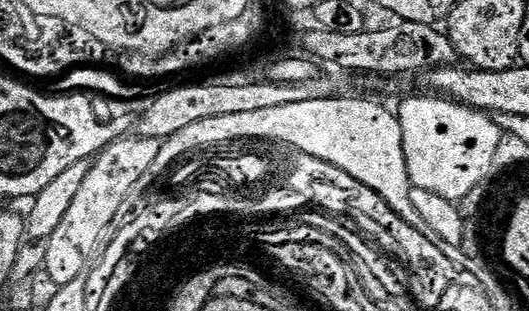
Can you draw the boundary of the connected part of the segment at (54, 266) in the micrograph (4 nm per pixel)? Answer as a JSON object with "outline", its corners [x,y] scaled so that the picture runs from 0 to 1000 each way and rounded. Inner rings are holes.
{"outline":[[[261,437],[236,444],[231,457],[216,450],[170,518],[168,550],[164,566],[157,566],[157,595],[149,601],[149,621],[144,624],[134,669],[127,669],[127,685],[119,691],[112,733],[104,733],[102,752],[96,756],[96,785],[89,785],[89,823],[81,865],[110,920],[134,913],[134,900],[155,891],[170,865],[172,846],[178,839],[176,814],[181,810],[191,765],[197,768],[202,756],[202,720],[210,720],[210,707],[217,707],[217,682],[225,682],[225,656],[233,656],[240,617],[248,617],[248,605],[263,579],[263,566],[270,566],[270,553],[278,553],[278,540],[285,540],[293,502],[301,502],[304,463],[306,447]]]}

